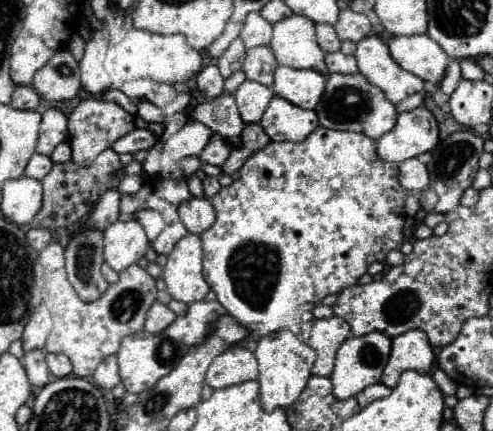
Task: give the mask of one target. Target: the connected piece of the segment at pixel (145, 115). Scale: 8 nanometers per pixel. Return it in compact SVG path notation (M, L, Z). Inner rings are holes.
M145 99L141 103L137 103L137 117L141 117L143 121L151 123L163 123L165 121L165 113L159 107L153 107L153 103L145 103Z

